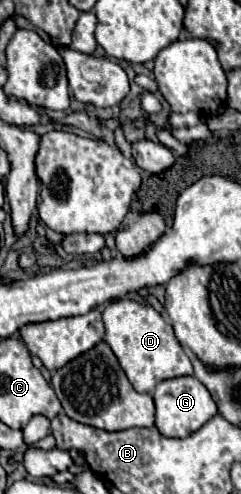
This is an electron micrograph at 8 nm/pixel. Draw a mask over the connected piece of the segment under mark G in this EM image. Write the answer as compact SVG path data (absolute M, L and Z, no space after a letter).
M190 375L160 381L154 389L154 403L156 403L156 427L166 437L188 437L218 413L214 399L208 395L208 389L196 377Z

